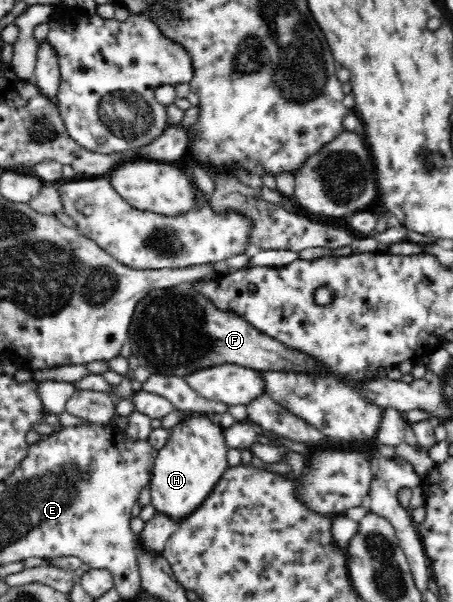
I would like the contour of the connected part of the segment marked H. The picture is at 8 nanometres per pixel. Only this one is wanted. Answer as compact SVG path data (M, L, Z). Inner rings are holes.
M197 411L182 412L181 421L169 429L169 439L158 449L153 461L150 503L156 511L166 513L177 522L195 511L229 468L228 448L218 418L213 420L209 414Z

